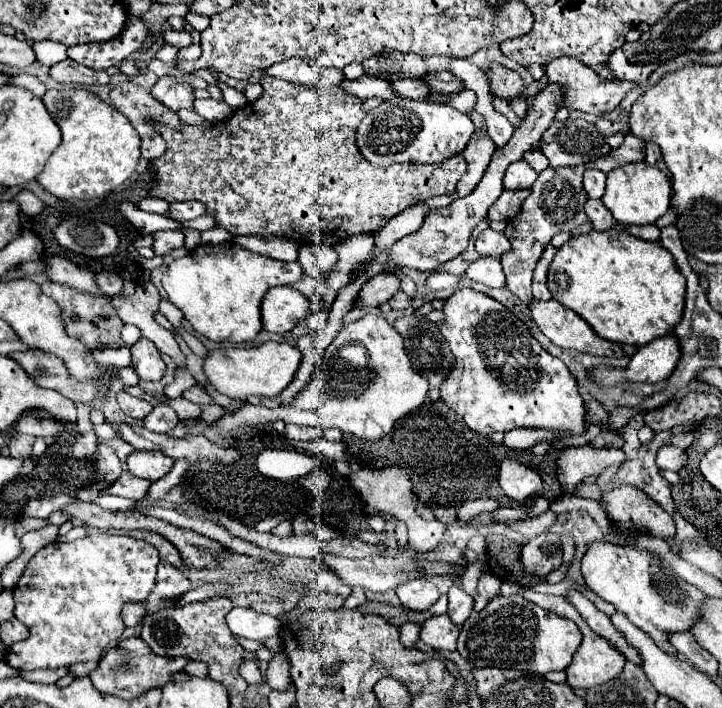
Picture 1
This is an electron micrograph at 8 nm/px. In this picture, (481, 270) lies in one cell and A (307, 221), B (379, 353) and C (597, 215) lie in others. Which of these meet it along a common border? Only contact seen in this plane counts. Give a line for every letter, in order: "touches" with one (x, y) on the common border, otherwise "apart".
A: apart
B: apart
C: apart

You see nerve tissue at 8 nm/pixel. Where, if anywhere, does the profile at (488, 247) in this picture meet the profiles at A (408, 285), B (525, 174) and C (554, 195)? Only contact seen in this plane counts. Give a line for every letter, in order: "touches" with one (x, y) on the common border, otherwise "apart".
A: apart
B: apart
C: touches (510, 245)

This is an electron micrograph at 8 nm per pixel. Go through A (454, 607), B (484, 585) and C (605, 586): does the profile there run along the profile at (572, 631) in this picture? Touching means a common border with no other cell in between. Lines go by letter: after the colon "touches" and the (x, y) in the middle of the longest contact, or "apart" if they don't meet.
A: touches (465, 619)
B: touches (486, 604)
C: apart

